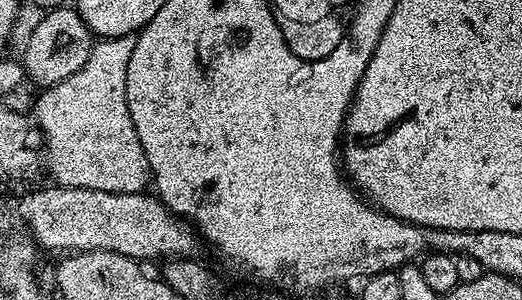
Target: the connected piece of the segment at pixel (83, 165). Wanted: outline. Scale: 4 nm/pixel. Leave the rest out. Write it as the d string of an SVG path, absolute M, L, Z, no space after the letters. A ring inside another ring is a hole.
M115 36L107 37L97 41L93 50L90 51L88 62L84 64L73 76L66 78L64 82L58 83L52 88L43 89L38 95L39 98L32 106L32 116L38 128L43 135L44 143L44 162L48 164L48 170L53 180L59 187L65 188L84 188L92 190L104 190L108 193L138 193L147 189L151 181L150 167L147 166L147 156L144 154L143 147L140 146L136 135L136 128L132 123L132 116L128 112L127 102L127 70L128 61L132 58L132 52L135 49L137 37L133 36Z

